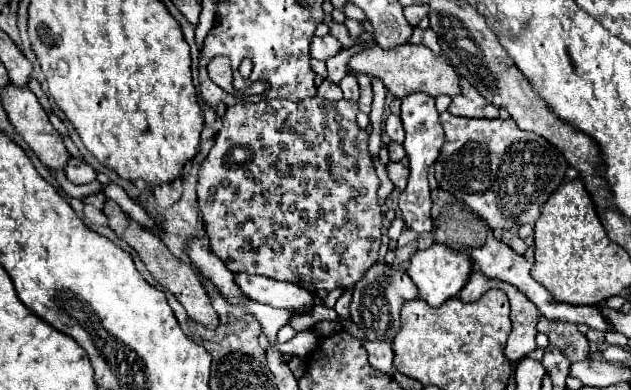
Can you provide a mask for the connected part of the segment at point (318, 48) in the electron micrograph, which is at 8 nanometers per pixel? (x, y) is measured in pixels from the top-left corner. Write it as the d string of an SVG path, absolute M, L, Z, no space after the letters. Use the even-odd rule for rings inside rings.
M325 34L323 38L313 38L311 40L311 46L309 46L309 50L311 50L311 56L313 58L317 58L317 60L329 60L331 56L335 56L339 50L341 50L341 44L331 36L331 34Z

